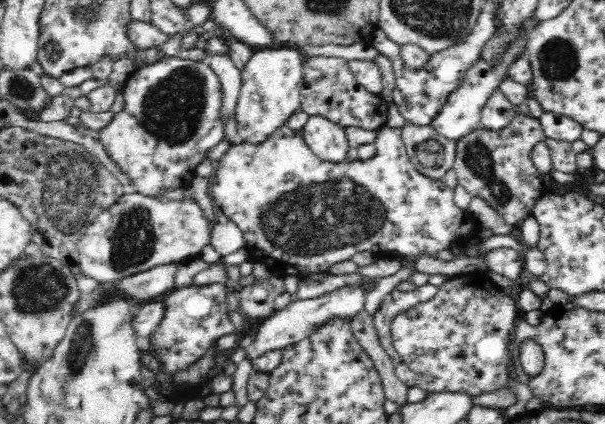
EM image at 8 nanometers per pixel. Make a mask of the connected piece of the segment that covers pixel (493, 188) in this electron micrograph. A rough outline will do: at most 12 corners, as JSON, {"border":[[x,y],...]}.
{"border":[[526,110],[456,141],[458,184],[518,227],[546,194]]}

